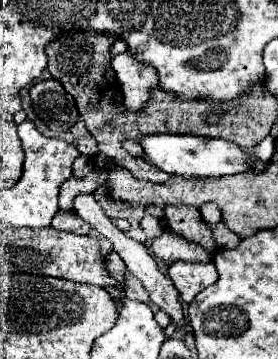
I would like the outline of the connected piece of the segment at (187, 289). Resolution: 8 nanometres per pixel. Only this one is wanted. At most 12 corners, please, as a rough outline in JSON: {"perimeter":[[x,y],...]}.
{"perimeter":[[173,261],[167,275],[181,301],[217,281],[217,269],[209,263]]}

